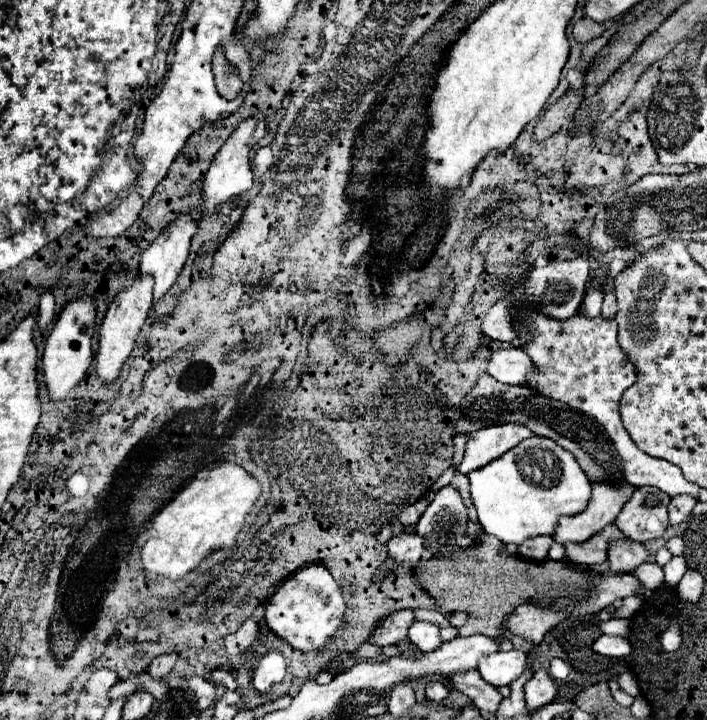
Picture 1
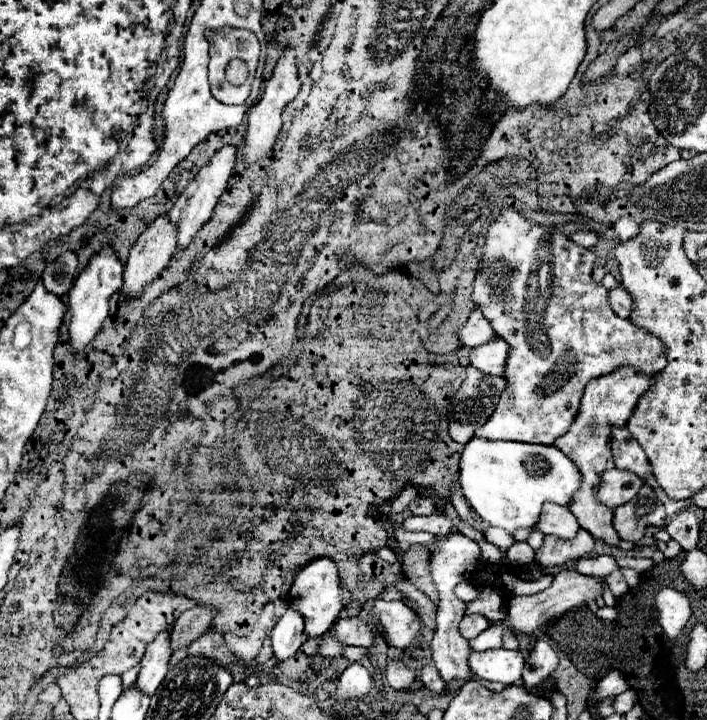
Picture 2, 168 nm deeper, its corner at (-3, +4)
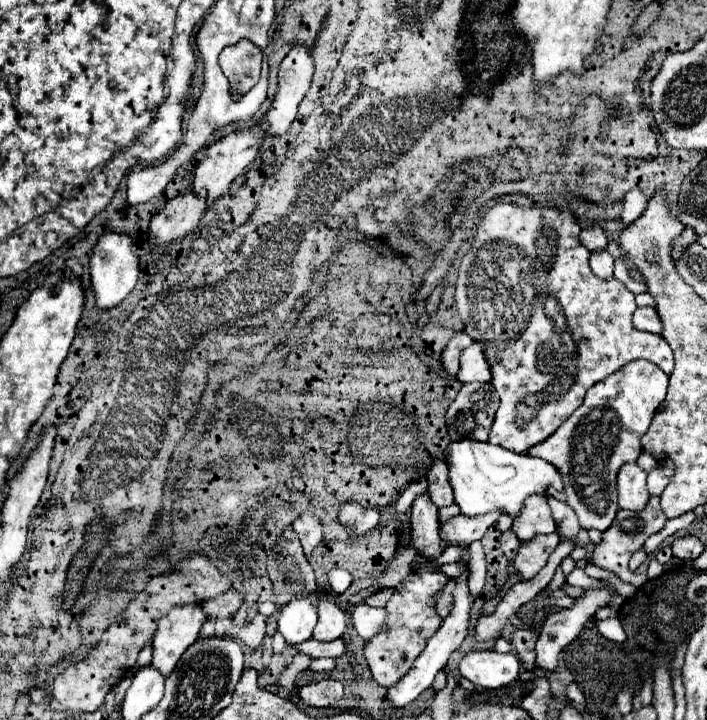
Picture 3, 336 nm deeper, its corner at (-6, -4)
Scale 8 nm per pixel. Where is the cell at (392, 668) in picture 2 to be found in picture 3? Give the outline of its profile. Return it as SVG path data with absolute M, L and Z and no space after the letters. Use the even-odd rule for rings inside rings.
M424 566L418 572L410 574L404 580L404 584L400 588L396 588L394 596L388 600L386 624L390 630L386 634L378 634L372 640L368 640L366 648L364 648L366 662L372 670L374 680L380 686L394 688L400 682L400 678L404 678L404 674L408 674L408 670L412 668L412 662L420 656L420 652L426 648L426 642L440 628L442 622L440 622L436 610L432 606L428 606L428 598L434 596L446 582L448 582L446 576L440 576Z

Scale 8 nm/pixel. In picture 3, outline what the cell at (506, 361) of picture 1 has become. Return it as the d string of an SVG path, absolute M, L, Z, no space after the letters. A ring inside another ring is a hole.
M474 342L468 350L460 354L460 372L456 376L460 382L490 382L492 370L488 368L488 358L484 356L482 344Z

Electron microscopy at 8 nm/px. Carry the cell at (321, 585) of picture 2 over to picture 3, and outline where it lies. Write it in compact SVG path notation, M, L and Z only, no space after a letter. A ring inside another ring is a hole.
M318 590L316 596L318 596L318 624L314 628L314 638L320 642L340 638L346 632L344 610L332 602L328 592Z

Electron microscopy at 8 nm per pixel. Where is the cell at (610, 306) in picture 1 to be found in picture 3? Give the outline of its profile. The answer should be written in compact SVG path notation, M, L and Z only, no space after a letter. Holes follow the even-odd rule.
M644 306L644 308L638 308L634 314L632 314L632 324L640 330L648 330L648 332L654 332L654 334L660 334L662 326L660 326L660 318L656 314L654 308L650 306Z

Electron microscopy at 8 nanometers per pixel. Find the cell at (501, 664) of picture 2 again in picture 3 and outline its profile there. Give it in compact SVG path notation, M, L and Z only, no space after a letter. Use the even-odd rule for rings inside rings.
M494 650L470 652L460 660L460 674L482 688L502 688L518 680L520 660Z

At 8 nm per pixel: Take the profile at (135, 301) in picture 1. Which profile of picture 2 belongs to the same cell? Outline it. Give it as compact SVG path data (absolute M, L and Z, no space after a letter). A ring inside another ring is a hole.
M161 214L147 226L147 230L131 246L129 258L127 258L127 264L125 264L125 272L123 272L121 294L125 298L137 298L141 294L141 290L149 282L153 282L157 278L157 274L169 264L169 260L175 254L175 250L177 250L177 226L171 224L167 214Z

